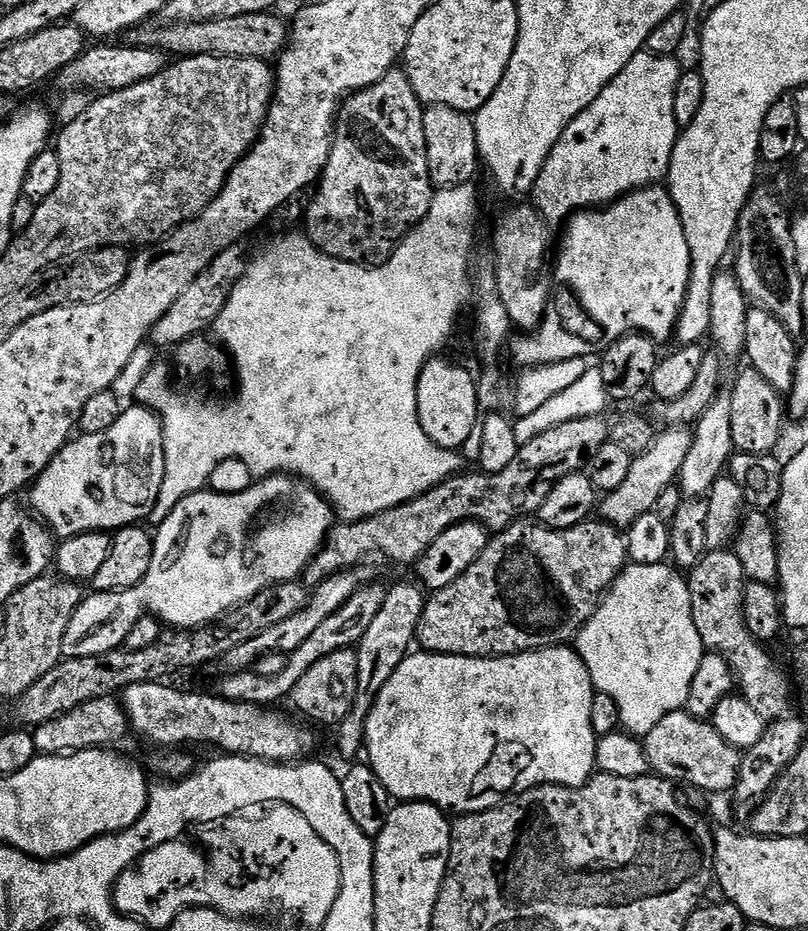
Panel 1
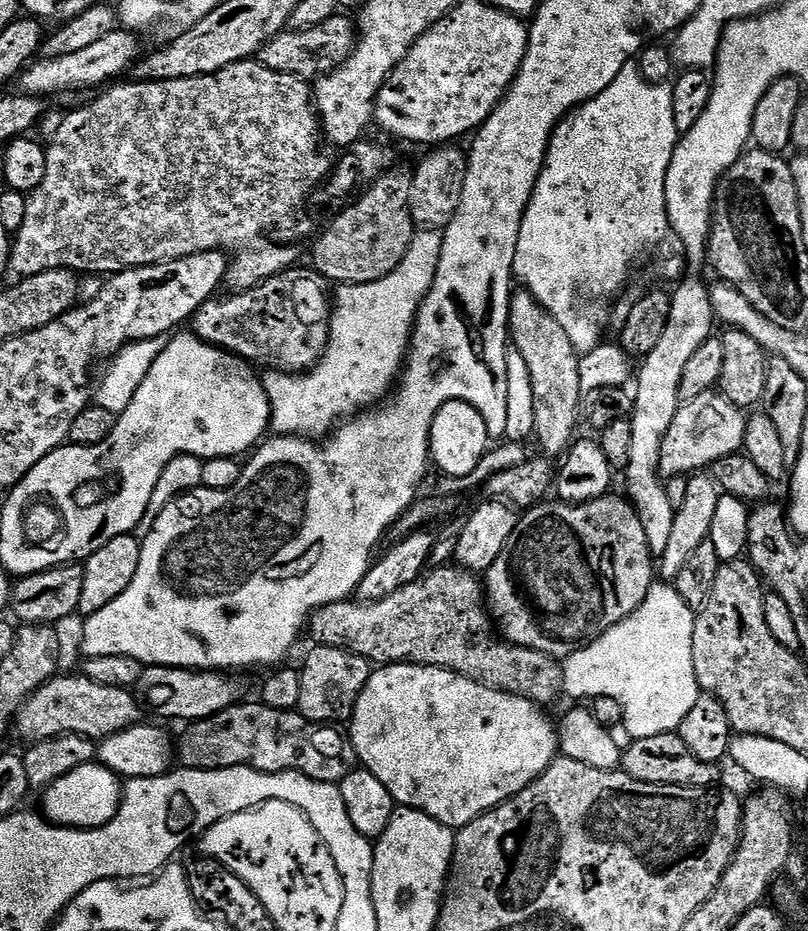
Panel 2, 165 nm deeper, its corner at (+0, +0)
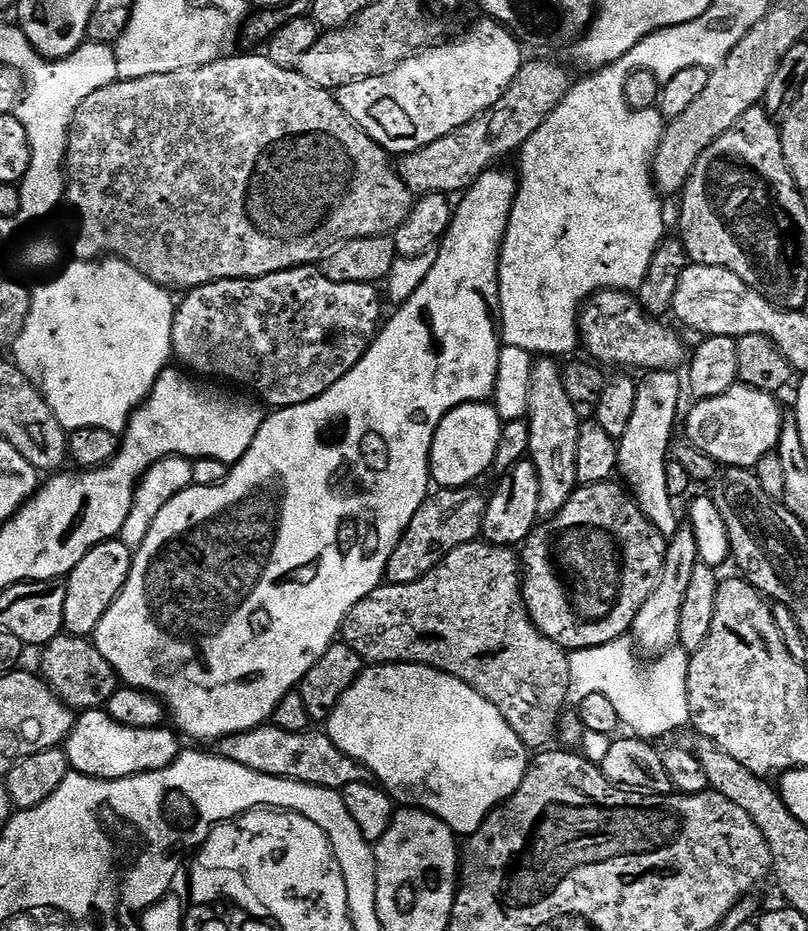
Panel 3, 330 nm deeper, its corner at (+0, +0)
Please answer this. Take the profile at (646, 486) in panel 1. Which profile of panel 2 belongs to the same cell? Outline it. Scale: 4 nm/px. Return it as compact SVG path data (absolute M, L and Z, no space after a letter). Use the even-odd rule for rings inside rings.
M719 390L698 394L698 398L683 401L662 438L661 477L687 477L689 474L711 469L718 458L737 455L743 449L747 425L745 409L734 406L734 402L727 400Z

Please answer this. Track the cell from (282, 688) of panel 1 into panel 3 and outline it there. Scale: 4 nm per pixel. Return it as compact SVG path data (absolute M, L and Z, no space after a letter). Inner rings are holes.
M479 487L442 488L433 491L422 502L418 514L410 522L410 526L402 534L398 546L394 546L394 554L390 554L390 562L386 573L389 584L409 584L434 570L450 550L468 544L472 540L481 539L484 530L484 519L488 513L489 497L479 492Z

